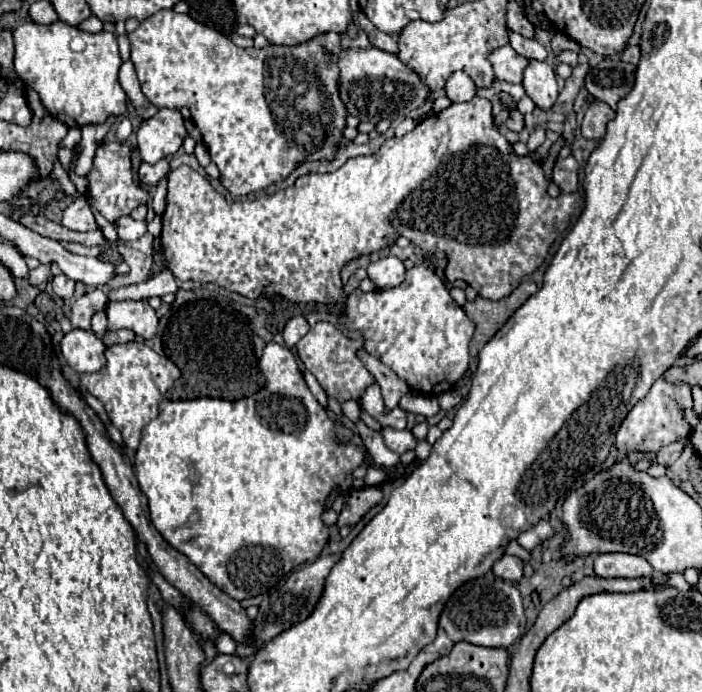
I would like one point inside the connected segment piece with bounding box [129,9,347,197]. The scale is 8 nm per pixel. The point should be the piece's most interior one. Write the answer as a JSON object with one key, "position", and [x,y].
{"position":[243,100]}

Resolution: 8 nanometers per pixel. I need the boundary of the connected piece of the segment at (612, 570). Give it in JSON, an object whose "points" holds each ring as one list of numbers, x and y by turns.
{"points":[[601,553,595,559,595,575,599,577,651,577,653,567,645,557,629,553]]}

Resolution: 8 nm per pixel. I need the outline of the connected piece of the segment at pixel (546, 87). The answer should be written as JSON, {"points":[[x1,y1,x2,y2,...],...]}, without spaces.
{"points":[[529,59,529,65,523,73,523,87,539,109,551,109,559,95,553,65,547,61]]}

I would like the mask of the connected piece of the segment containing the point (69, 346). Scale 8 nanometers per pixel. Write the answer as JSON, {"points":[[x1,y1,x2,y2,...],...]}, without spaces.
{"points":[[69,331,61,341,61,351,77,373,95,373,105,367,105,345,91,331]]}

